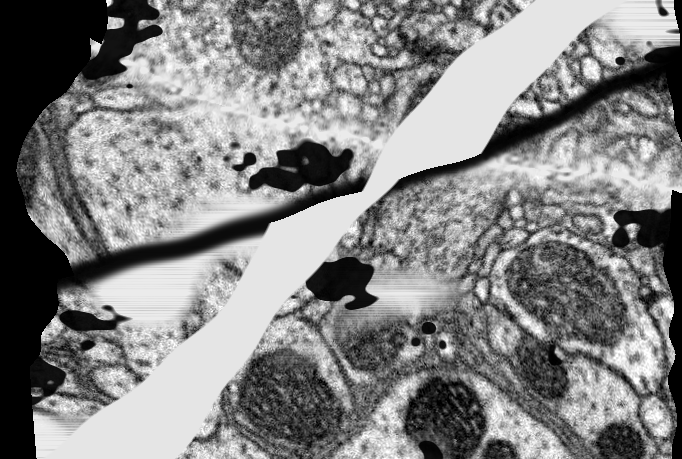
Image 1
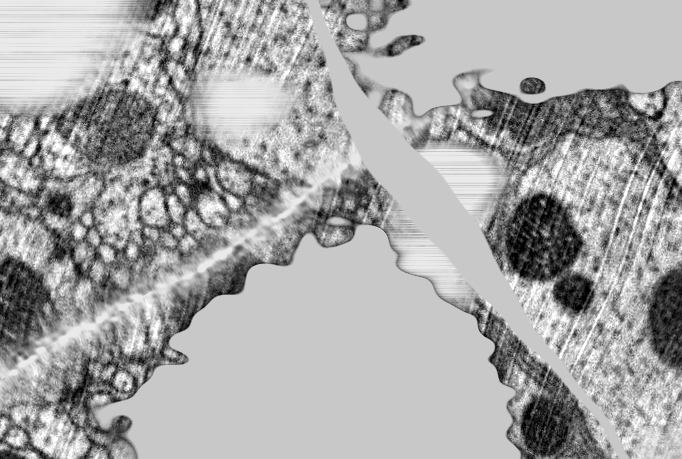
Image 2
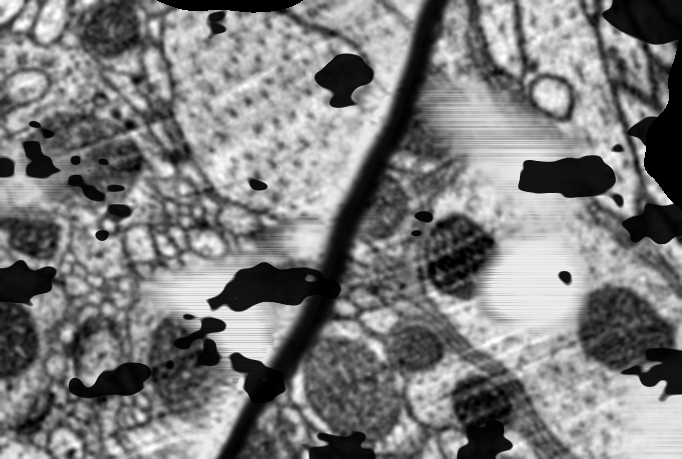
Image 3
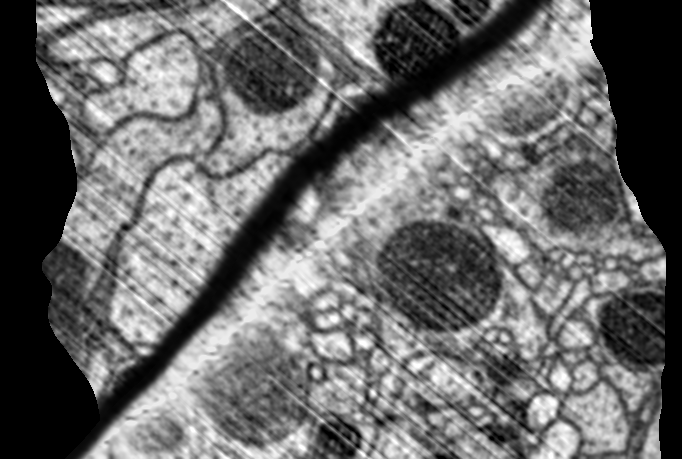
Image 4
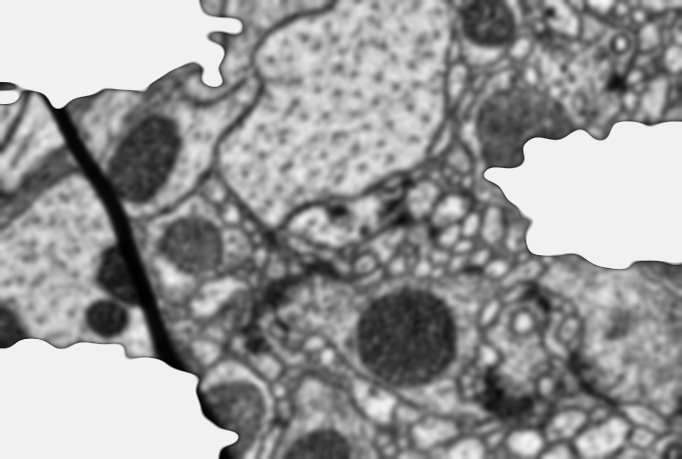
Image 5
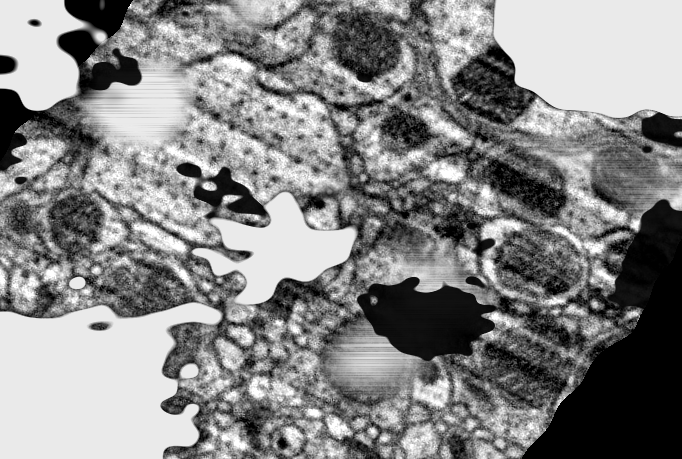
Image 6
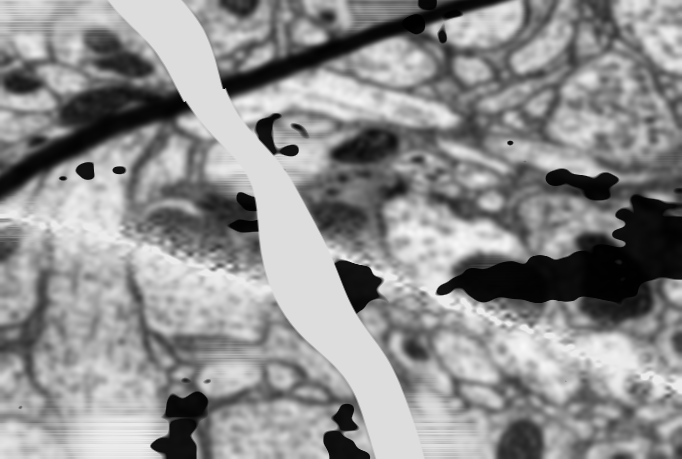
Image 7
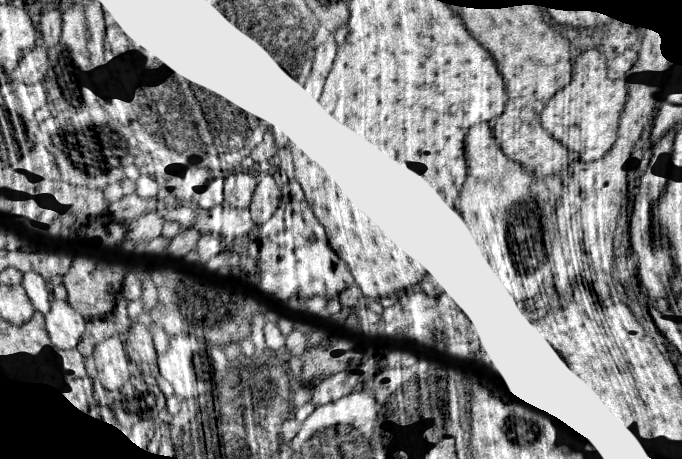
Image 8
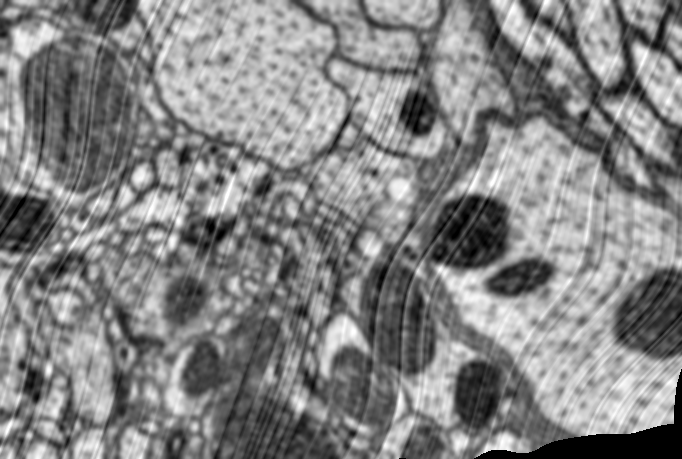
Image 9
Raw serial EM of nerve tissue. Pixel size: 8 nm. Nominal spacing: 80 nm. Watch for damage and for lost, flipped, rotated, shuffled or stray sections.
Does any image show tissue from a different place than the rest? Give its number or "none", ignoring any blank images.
7

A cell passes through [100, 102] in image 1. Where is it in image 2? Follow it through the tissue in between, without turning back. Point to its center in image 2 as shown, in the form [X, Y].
[185, 11]

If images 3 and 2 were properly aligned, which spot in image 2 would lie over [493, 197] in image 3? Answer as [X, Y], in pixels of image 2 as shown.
[576, 178]

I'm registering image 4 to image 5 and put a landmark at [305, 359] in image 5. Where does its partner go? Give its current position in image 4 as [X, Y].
[457, 171]

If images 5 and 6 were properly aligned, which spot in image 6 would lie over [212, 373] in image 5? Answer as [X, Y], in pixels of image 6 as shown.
[503, 219]

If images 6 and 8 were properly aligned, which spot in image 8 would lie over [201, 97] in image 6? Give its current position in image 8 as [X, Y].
[460, 75]

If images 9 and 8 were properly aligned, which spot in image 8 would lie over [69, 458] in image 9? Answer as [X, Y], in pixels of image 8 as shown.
[38, 320]

